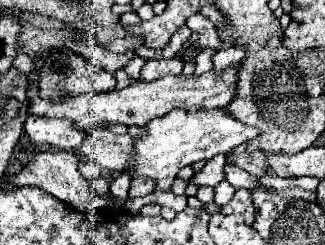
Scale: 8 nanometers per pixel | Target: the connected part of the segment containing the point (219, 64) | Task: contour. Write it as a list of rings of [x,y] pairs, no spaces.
[[[222,47],[212,55],[212,63],[214,63],[214,73],[220,75],[224,69],[238,65],[244,59],[244,51],[238,47]]]

